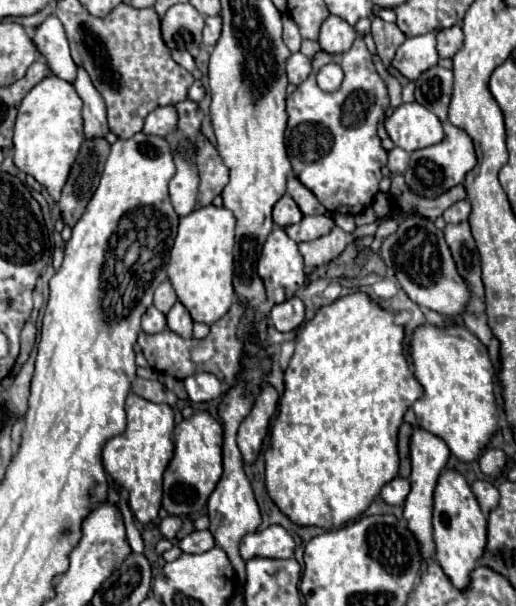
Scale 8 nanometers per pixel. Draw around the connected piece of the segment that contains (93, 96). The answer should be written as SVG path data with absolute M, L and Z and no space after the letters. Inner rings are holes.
M78 66L74 88L76 88L76 94L84 102L84 134L86 134L86 138L104 136L108 132L106 106L104 106L102 94L92 86L88 72L82 66Z

